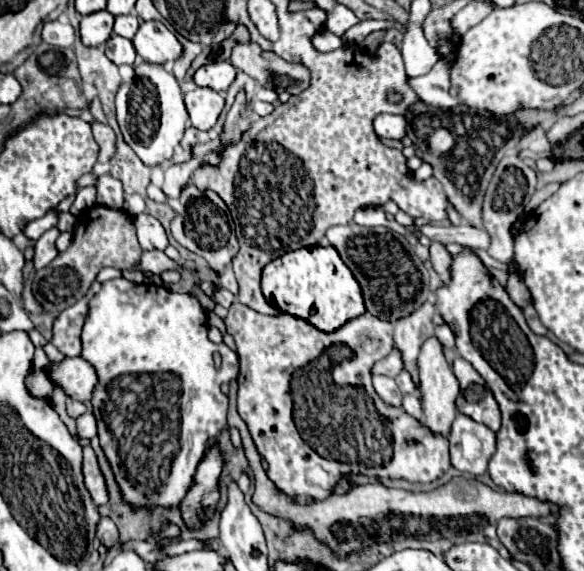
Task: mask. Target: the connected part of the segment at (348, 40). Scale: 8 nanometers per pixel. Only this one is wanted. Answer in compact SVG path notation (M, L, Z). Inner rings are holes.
M363 20L360 24L356 24L347 30L341 40L344 44L359 45L371 32L389 28L396 28L402 33L405 32L405 27L398 22L391 20Z

